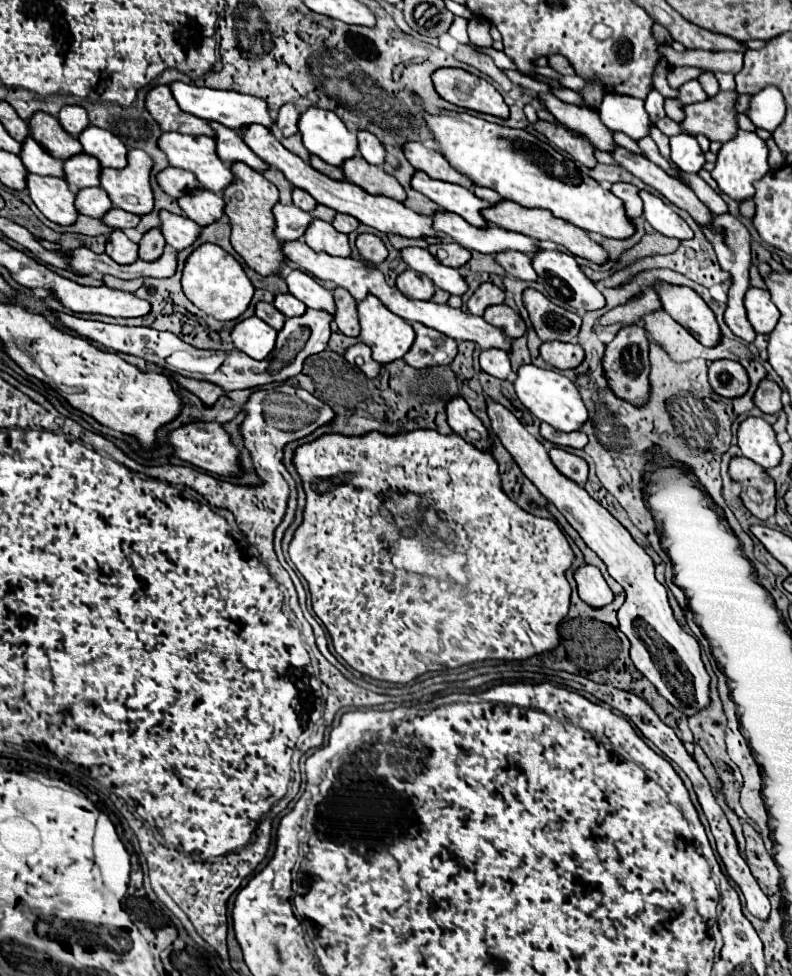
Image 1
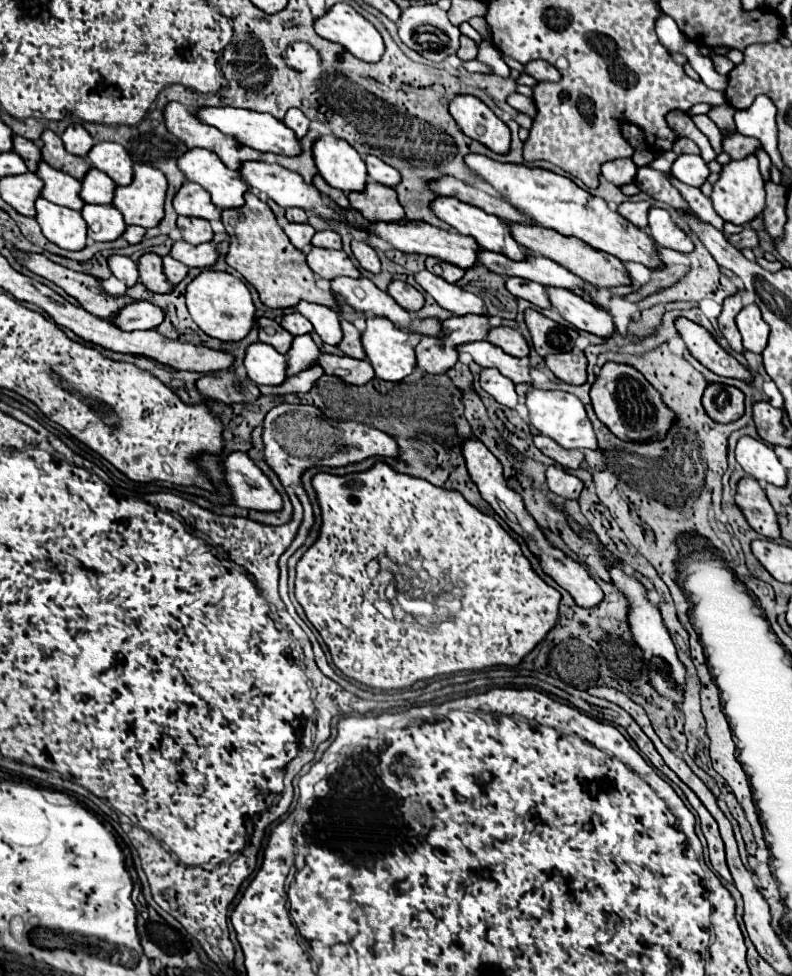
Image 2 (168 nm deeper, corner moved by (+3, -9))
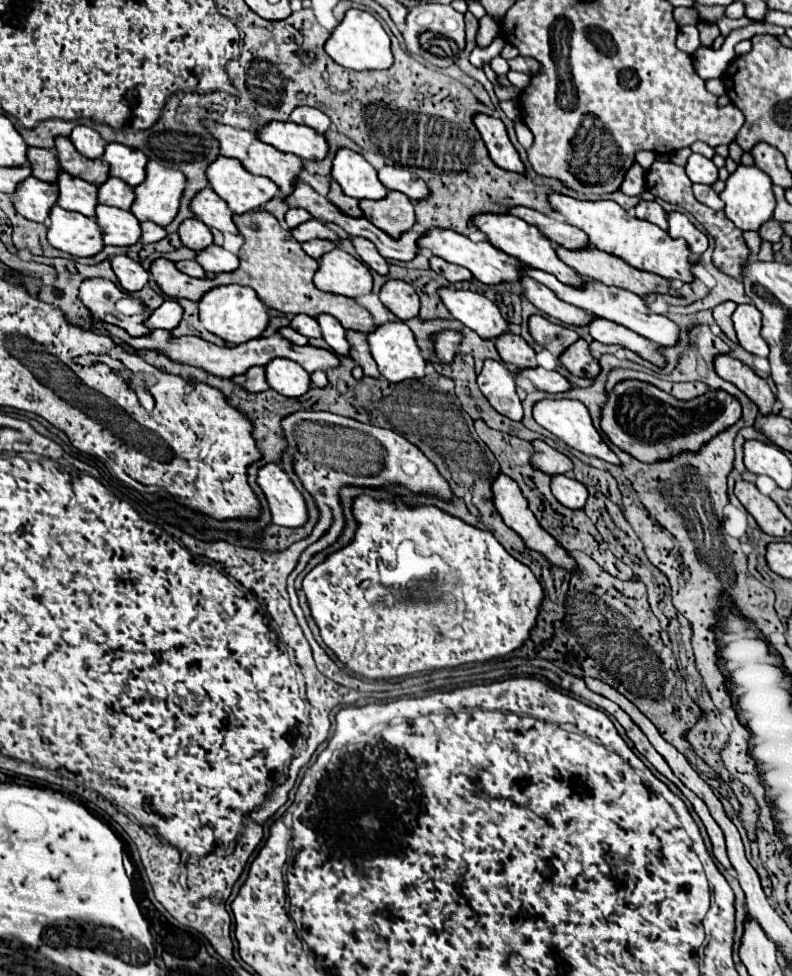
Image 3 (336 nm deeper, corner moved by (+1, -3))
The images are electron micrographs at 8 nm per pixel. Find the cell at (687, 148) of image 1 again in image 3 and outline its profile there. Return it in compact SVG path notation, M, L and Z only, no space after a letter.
M691 153L687 165L687 175L693 183L705 183L705 185L713 185L717 181L717 167L713 165L711 159L703 157L703 155L695 155Z

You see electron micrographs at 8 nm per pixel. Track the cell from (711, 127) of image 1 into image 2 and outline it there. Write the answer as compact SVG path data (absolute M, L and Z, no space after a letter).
M733 133L723 139L723 149L733 159L745 159L749 155L755 155L761 149L761 143L753 137L743 137L741 133Z

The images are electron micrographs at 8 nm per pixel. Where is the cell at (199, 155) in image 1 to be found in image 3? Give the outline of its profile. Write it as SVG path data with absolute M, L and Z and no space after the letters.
M223 155L209 163L207 181L233 213L259 209L279 191L279 187L267 177L251 175L243 169L243 165L239 165L239 161Z

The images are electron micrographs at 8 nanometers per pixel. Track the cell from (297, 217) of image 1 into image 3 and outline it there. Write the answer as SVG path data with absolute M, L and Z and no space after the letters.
M309 219L309 221L301 223L299 227L291 229L291 235L299 243L305 243L305 241L311 241L311 239L331 239L331 241L339 241L339 237L331 229L327 229L319 219Z

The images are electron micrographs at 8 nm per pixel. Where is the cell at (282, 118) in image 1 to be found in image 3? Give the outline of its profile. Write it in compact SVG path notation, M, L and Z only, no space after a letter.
M295 107L291 113L291 121L307 125L307 127L315 129L317 133L325 133L331 123L329 117L325 117L325 113L321 113L319 109L313 109L313 107Z

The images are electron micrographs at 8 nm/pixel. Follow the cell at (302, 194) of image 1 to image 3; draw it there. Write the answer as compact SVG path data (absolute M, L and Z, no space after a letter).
M289 209L287 215L285 215L285 221L287 221L287 225L291 229L305 223L305 221L309 221L309 219L311 219L311 215L307 211L303 211L303 209Z

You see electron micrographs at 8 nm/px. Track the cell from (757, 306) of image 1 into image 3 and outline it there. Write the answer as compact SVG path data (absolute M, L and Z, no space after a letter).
M753 303L737 305L733 313L733 323L735 323L739 345L743 349L761 357L769 353L769 347L761 337L761 313Z

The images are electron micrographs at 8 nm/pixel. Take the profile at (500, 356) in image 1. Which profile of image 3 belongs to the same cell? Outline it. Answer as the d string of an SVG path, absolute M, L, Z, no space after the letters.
M487 359L483 365L483 371L477 377L477 383L483 395L501 415L521 421L523 407L521 407L521 399L517 397L515 379L511 371L507 371L501 363Z

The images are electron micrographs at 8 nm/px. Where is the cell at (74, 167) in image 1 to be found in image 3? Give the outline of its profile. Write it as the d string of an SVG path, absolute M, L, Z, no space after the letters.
M109 177L105 183L101 183L97 195L99 195L99 203L119 209L129 209L135 199L133 189L125 181L119 181L117 177Z

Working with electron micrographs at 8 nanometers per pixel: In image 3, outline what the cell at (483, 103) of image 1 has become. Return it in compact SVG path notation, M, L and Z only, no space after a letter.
M475 113L473 123L485 141L491 159L499 167L503 167L507 171L519 171L519 173L525 171L525 167L519 159L519 153L515 151L515 147L511 145L509 137L507 137L507 129L501 119L495 119L495 117L489 117L483 113Z

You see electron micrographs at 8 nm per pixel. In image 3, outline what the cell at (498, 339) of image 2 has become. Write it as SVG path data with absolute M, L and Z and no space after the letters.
M507 331L495 339L495 347L505 363L513 363L517 367L537 367L535 351L519 335Z

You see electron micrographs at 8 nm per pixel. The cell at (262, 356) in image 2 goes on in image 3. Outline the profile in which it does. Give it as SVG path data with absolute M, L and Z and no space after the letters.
M275 357L265 365L265 377L271 389L285 397L299 397L309 389L309 375L299 363Z

